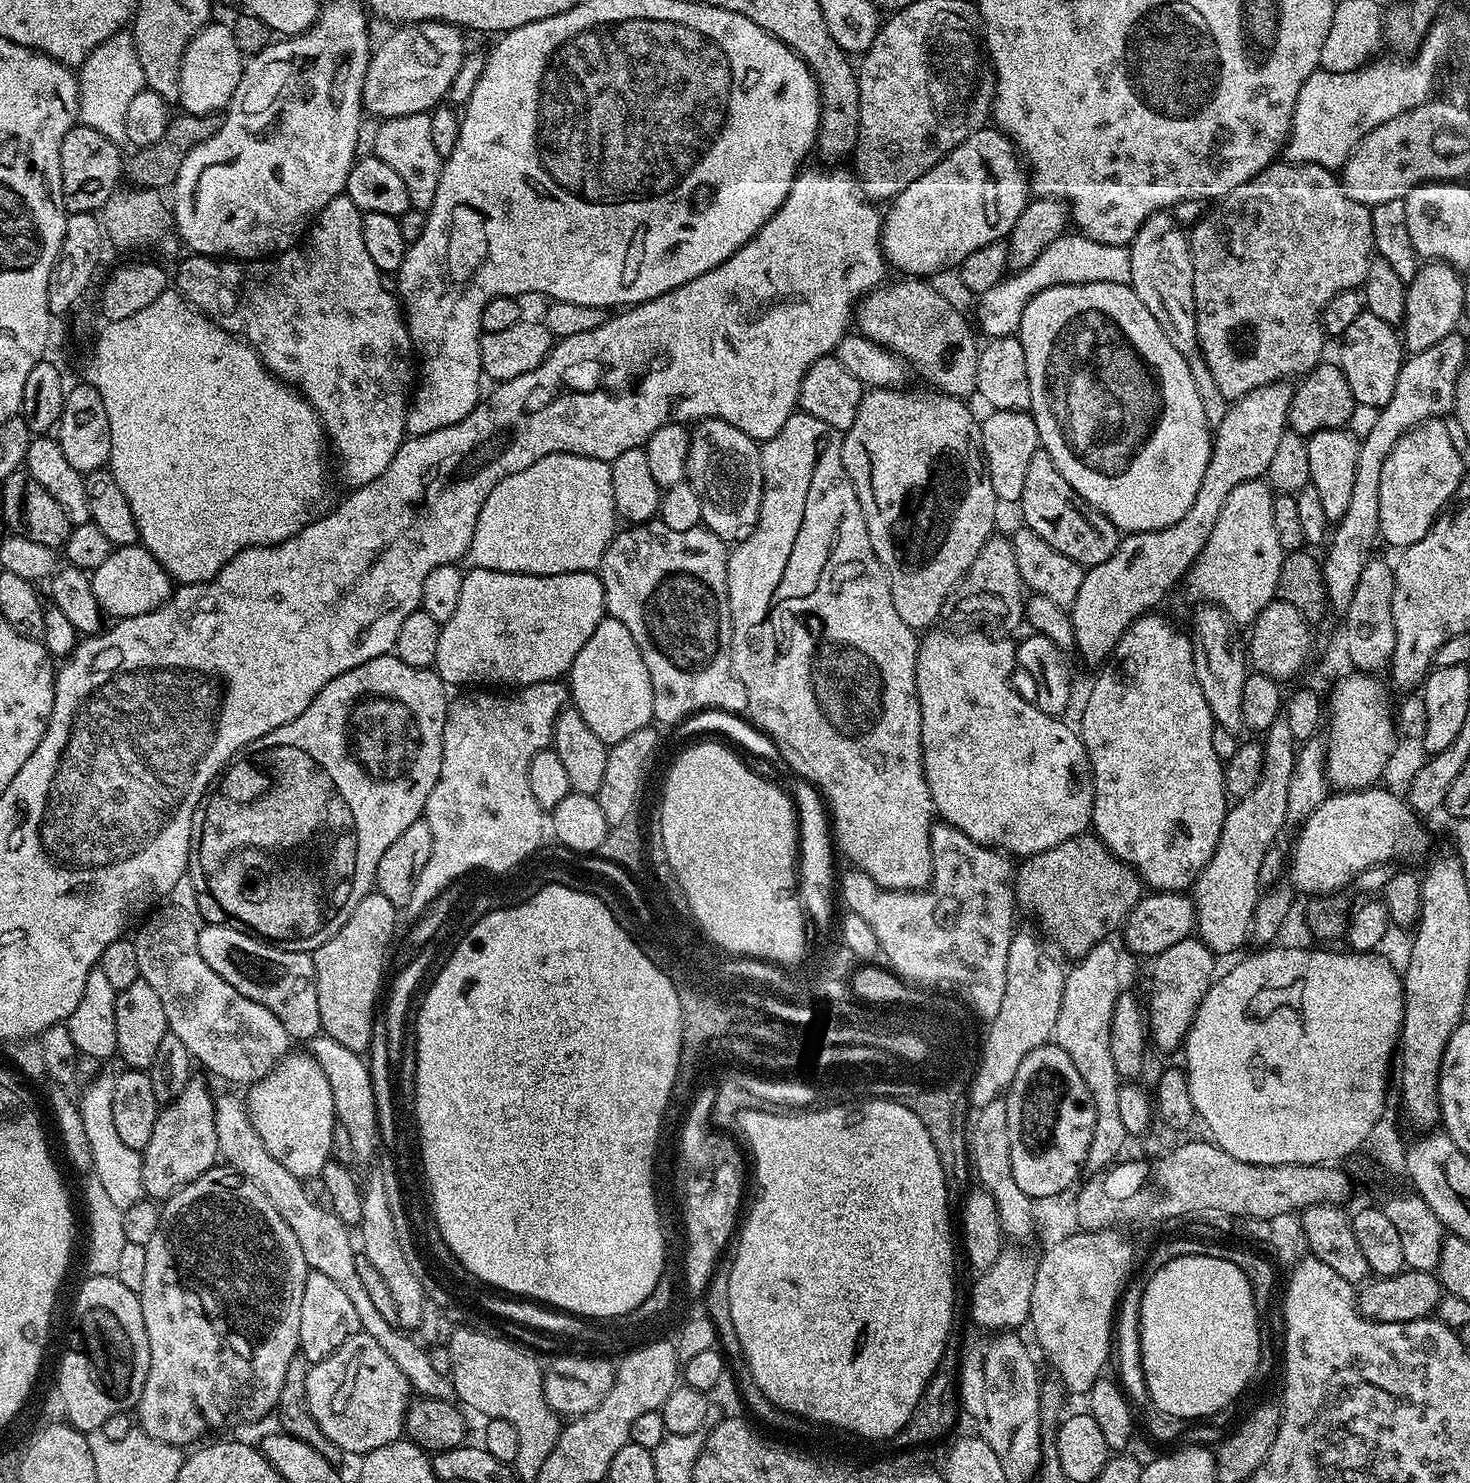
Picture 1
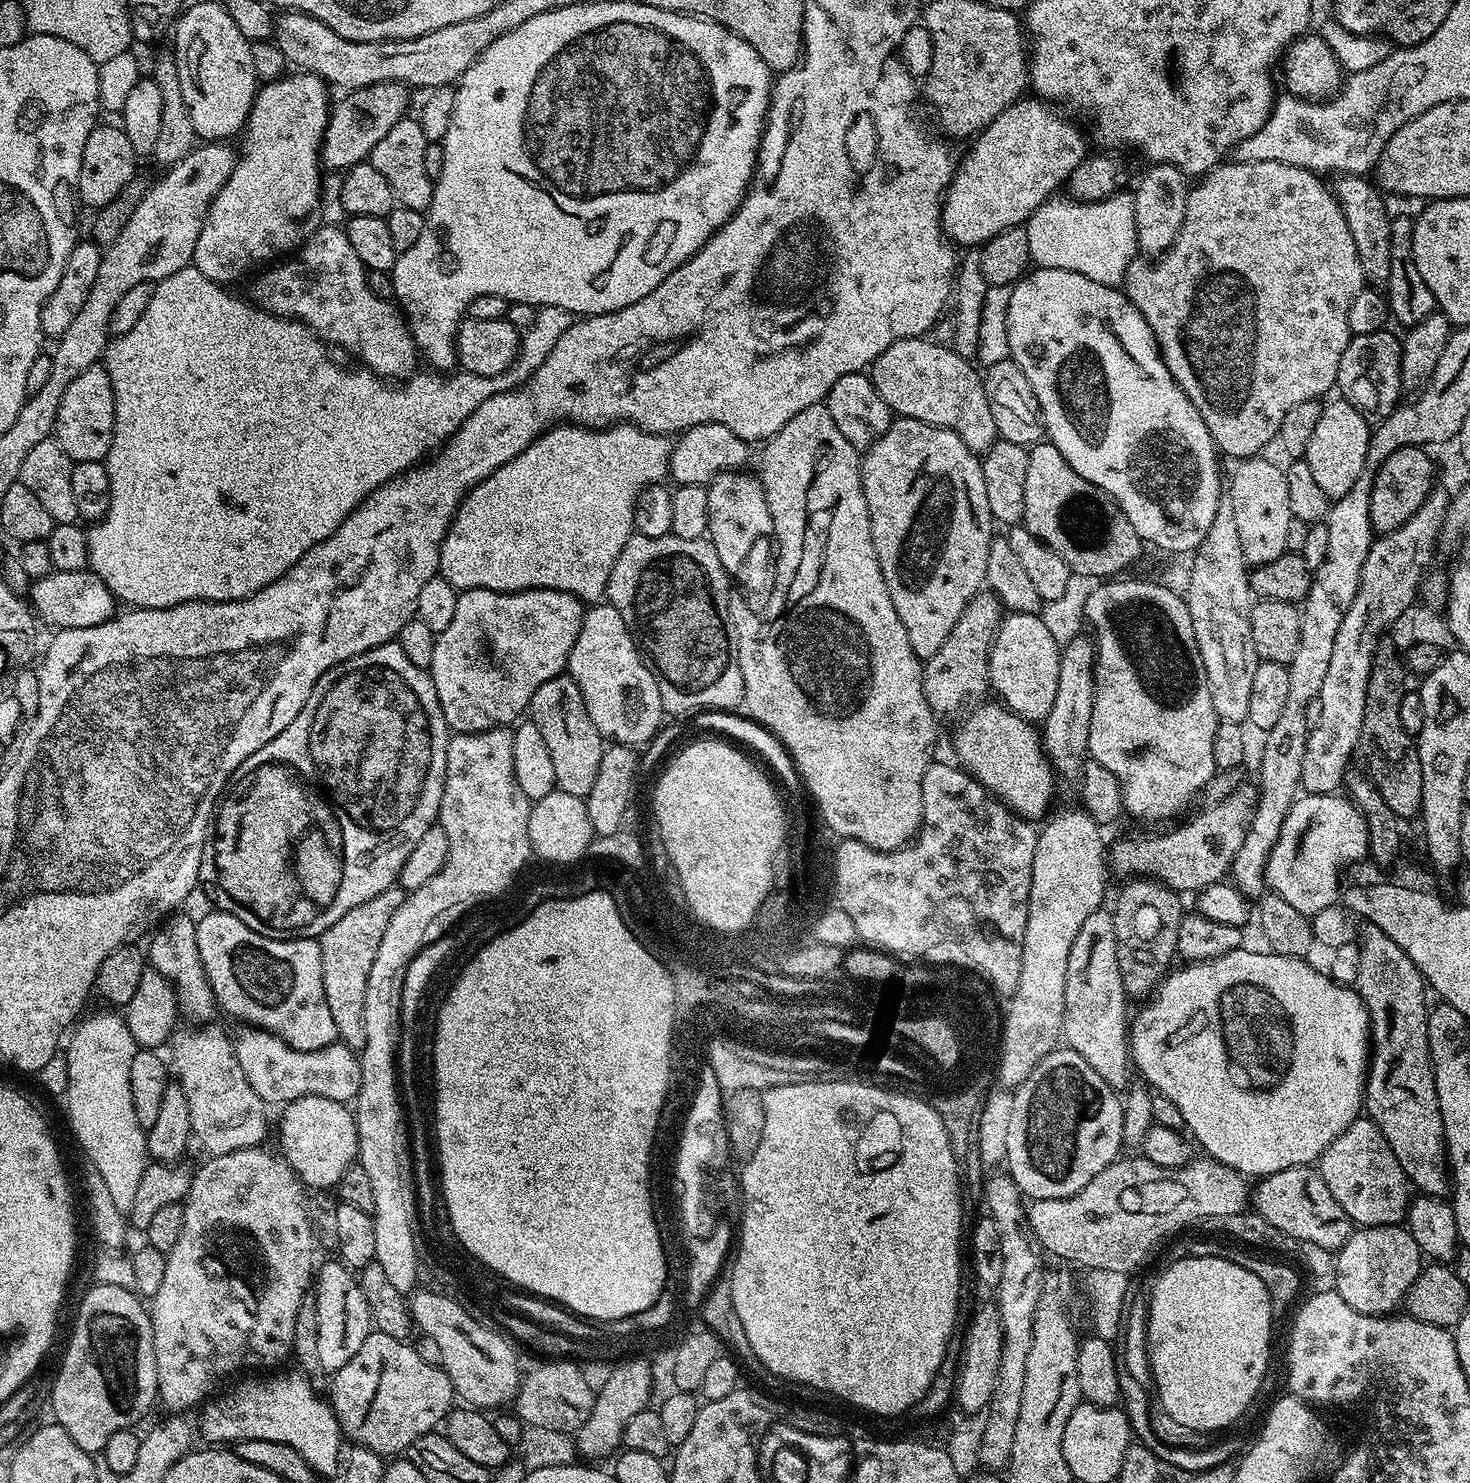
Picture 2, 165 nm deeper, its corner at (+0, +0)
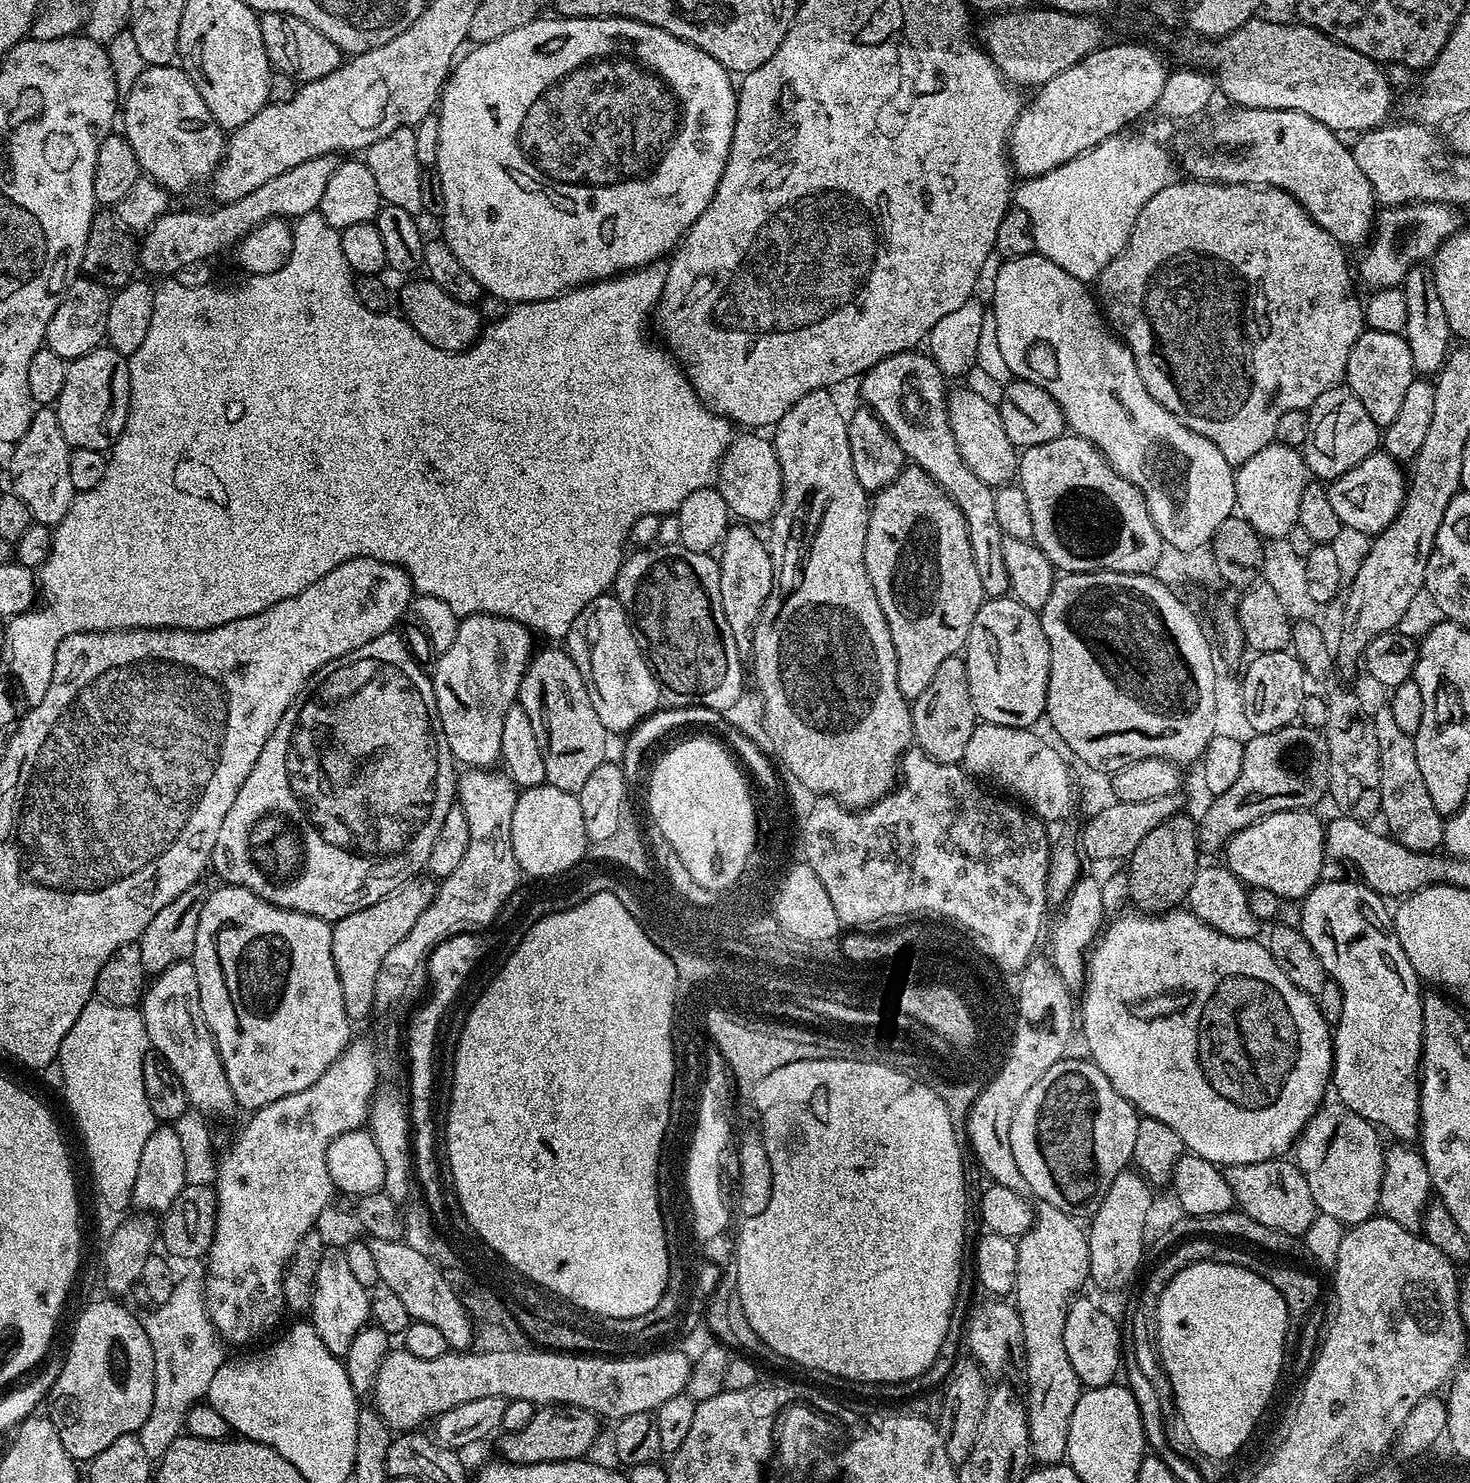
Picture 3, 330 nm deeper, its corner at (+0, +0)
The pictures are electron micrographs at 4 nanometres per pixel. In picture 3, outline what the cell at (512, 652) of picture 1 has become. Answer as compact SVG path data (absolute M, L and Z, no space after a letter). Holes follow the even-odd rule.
M465 616L460 620L450 650L435 657L430 672L432 689L438 718L457 765L487 769L499 761L502 721L506 719L506 710L517 703L520 695L520 683L534 655L532 639L533 633L525 624L505 616Z

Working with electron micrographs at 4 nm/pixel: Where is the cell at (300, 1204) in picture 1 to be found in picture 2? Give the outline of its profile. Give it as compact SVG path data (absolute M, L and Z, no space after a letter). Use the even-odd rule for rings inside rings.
M184 1026L177 1027L176 1031L172 1033L170 1041L170 1049L172 1048L172 1060L170 1056L170 1068L174 1073L175 1083L180 1085L182 1094L186 1094L186 1103L190 1106L190 1126L192 1127L192 1135L195 1143L200 1143L202 1147L208 1151L209 1157L221 1156L222 1154L230 1154L234 1150L246 1150L247 1148L259 1148L265 1143L264 1139L268 1136L268 1112L262 1098L254 1092L253 1087L250 1086L246 1080L246 1075L242 1072L242 1067L238 1064L235 1050L233 1048L233 1041L218 1028L206 1028L210 1026L190 1026L194 1028L184 1028Z

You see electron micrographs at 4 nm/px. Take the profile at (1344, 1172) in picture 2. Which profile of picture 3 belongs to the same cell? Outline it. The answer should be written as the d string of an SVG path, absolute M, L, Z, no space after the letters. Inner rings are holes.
M1339 1102L1325 1103L1312 1115L1312 1121L1304 1127L1300 1139L1294 1145L1294 1162L1302 1170L1306 1182L1310 1182L1310 1194L1314 1194L1319 1215L1338 1218L1338 1222L1345 1226L1361 1224L1377 1215L1386 1151L1385 1145L1380 1145L1379 1135L1381 1136L1381 1133L1375 1124L1354 1114L1354 1110Z

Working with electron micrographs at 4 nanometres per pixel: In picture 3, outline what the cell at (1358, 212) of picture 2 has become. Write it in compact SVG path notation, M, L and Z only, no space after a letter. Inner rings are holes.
M1233 107L1232 112L1224 112L1212 125L1209 126L1208 132L1204 132L1200 136L1200 140L1196 140L1184 153L1179 154L1178 160L1182 165L1183 171L1194 180L1211 180L1214 184L1263 184L1270 188L1281 188L1283 192L1288 192L1296 197L1297 202L1306 210L1306 214L1310 214L1310 218L1314 218L1314 222L1318 222L1318 226L1322 226L1322 230L1326 230L1326 234L1330 234L1339 244L1351 246L1351 244L1363 245L1365 241L1372 235L1373 227L1376 223L1376 214L1378 211L1378 203L1375 192L1371 188L1369 179L1362 174L1361 167L1354 162L1354 154L1351 147L1346 143L1343 144L1341 137L1337 133L1332 132L1326 126L1322 126L1322 122L1314 122L1314 118L1310 118L1310 114L1302 114L1294 110L1258 110L1257 108L1237 108Z

